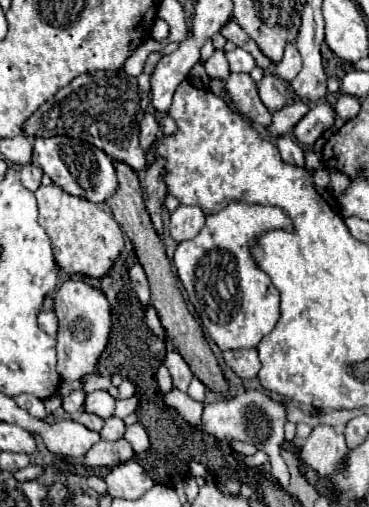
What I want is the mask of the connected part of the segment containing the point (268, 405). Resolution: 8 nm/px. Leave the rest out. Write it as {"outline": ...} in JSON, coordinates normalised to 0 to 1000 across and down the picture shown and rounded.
{"outline":[[[667,771],[645,783],[569,795],[553,803],[553,819],[547,819],[553,854],[580,858],[585,866],[645,866],[661,874],[683,874],[699,890],[715,890],[737,917],[737,929],[732,929],[737,945],[775,964],[786,949],[786,933],[759,897],[759,882],[770,874],[770,834],[775,834],[775,803],[737,791],[726,779],[705,771]]]}

